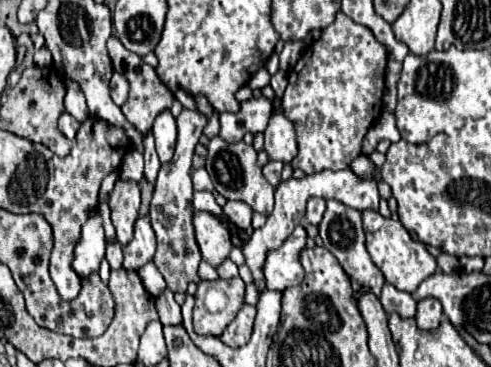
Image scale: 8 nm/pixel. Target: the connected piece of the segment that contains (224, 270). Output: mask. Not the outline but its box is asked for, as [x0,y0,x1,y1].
[217,258,237,280]

